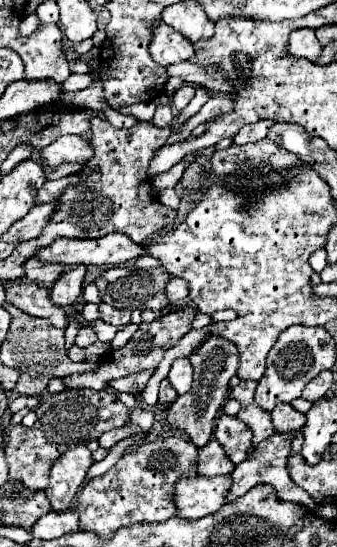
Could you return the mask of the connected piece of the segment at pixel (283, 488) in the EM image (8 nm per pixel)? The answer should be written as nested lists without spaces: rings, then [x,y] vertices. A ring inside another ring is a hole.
[[[293,431],[293,433],[275,433],[271,435],[269,439],[261,441],[259,445],[255,445],[255,453],[253,457],[245,459],[243,463],[239,463],[235,467],[235,471],[231,473],[231,479],[233,479],[233,485],[229,487],[229,501],[235,501],[237,497],[245,495],[249,489],[253,489],[255,485],[271,485],[275,487],[275,491],[281,495],[281,499],[285,501],[293,501],[293,503],[299,503],[299,505],[305,505],[309,509],[315,509],[317,503],[301,489],[297,487],[291,477],[289,477],[289,471],[287,471],[287,459],[289,459],[289,451],[291,451],[291,437],[293,435],[299,435],[301,431]]]

